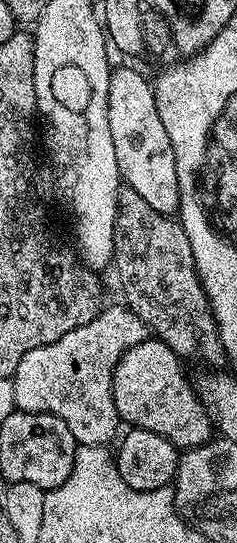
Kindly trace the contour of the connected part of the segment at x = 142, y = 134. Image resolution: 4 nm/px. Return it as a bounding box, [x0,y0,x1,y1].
[107,68,181,215]

